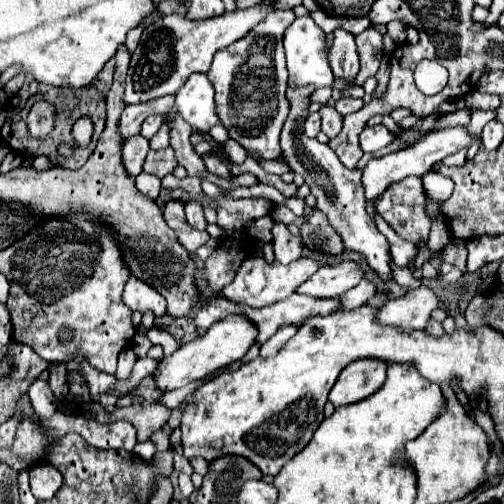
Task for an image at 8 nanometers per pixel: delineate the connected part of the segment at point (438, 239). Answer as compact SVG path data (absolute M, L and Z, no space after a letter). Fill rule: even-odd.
M442 219L434 221L434 225L431 227L427 246L434 251L439 251L448 245L448 241L449 228L446 221L442 221Z

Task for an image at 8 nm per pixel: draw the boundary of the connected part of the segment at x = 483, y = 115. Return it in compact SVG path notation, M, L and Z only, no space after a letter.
M472 109L472 119L468 123L468 131L474 135L480 135L482 127L494 119L494 111L480 111L480 109Z

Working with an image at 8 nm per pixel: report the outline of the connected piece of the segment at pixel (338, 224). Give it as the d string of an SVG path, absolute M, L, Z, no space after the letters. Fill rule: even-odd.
M300 87L300 89L288 89L288 101L292 105L290 115L284 123L282 129L282 137L280 137L280 145L282 145L282 155L286 159L286 163L290 165L290 169L294 173L300 173L306 181L306 185L310 187L310 193L316 197L316 207L328 217L332 229L336 229L336 233L342 237L342 243L346 249L358 251L362 253L370 267L374 271L378 271L378 275L382 279L390 279L392 271L388 267L390 263L390 247L388 247L388 239L376 229L372 217L366 211L366 197L364 197L364 185L360 185L360 173L362 169L346 169L344 165L340 165L340 159L336 157L336 153L320 143L318 139L308 139L302 133L302 125L306 119L306 109L310 105L308 97L314 91L314 87Z

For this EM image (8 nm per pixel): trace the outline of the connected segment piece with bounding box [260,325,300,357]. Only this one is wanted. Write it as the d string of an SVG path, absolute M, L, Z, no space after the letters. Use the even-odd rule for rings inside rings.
M289 325L279 328L278 331L268 341L266 341L266 343L262 344L260 355L262 357L276 355L280 348L296 334L299 327L300 325L298 325L298 327L295 325Z

